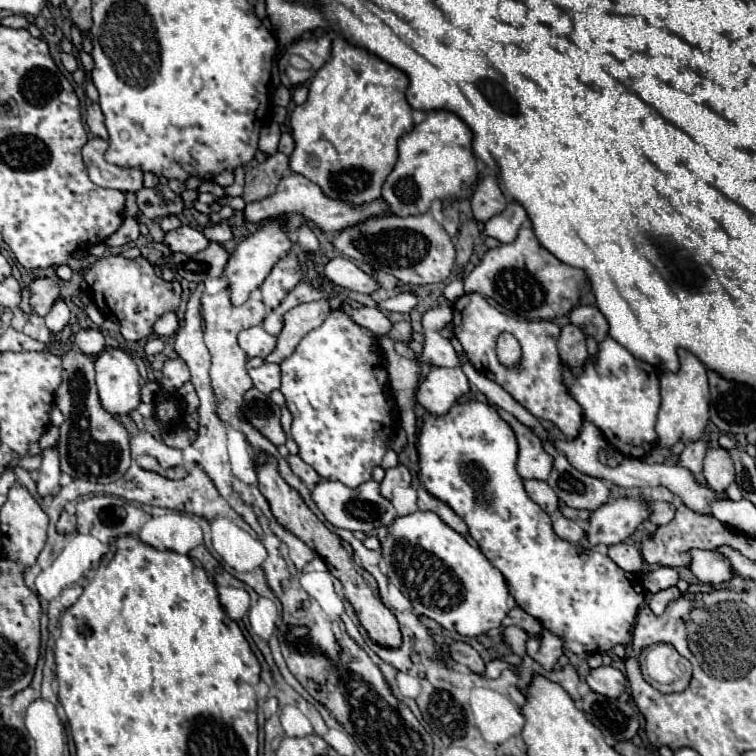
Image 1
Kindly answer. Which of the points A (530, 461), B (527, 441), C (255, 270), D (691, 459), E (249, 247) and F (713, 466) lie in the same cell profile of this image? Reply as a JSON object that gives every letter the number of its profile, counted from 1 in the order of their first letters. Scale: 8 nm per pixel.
{"A":1,"B":1,"C":2,"D":3,"E":2,"F":4}

